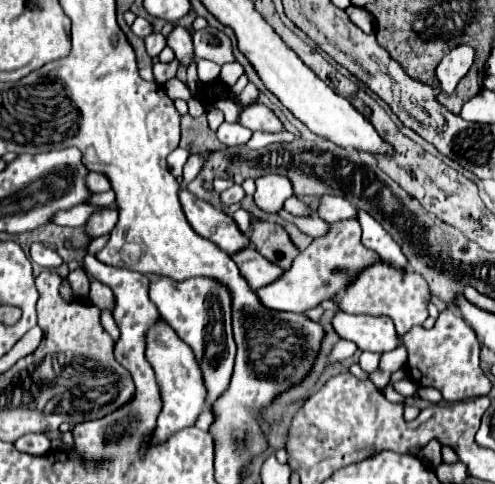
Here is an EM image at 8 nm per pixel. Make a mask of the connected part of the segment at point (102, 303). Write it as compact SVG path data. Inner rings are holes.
M89 277L89 279L89 295L92 297L93 303L100 309L107 309L112 312L114 309L114 295L112 290L92 277Z

